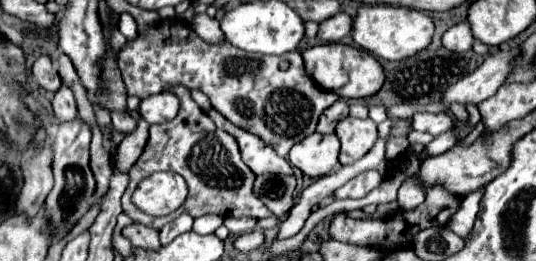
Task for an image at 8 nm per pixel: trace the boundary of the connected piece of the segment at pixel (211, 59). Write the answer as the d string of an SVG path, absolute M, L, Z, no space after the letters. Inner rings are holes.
M180 18L158 20L154 26L140 32L136 40L126 42L124 48L118 52L118 66L122 70L128 96L138 96L142 100L162 90L168 90L172 86L186 86L188 90L200 90L210 98L214 110L218 110L226 120L230 120L238 128L244 128L260 136L282 158L288 156L290 148L296 142L304 140L308 134L316 130L320 114L338 100L338 94L320 88L306 74L300 52L290 52L282 56L264 56L264 54L250 54L250 52L238 50L236 46L230 46L226 40L218 44L210 44L210 42L204 42L192 30L192 26Z

